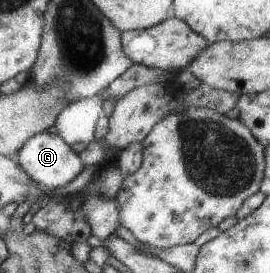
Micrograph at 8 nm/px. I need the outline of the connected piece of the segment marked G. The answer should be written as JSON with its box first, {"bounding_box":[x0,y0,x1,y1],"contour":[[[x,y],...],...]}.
{"bounding_box":[16,132,86,189],"contour":[[[48,132],[27,141],[18,151],[16,160],[35,181],[49,189],[67,185],[86,166],[63,137]]]}

